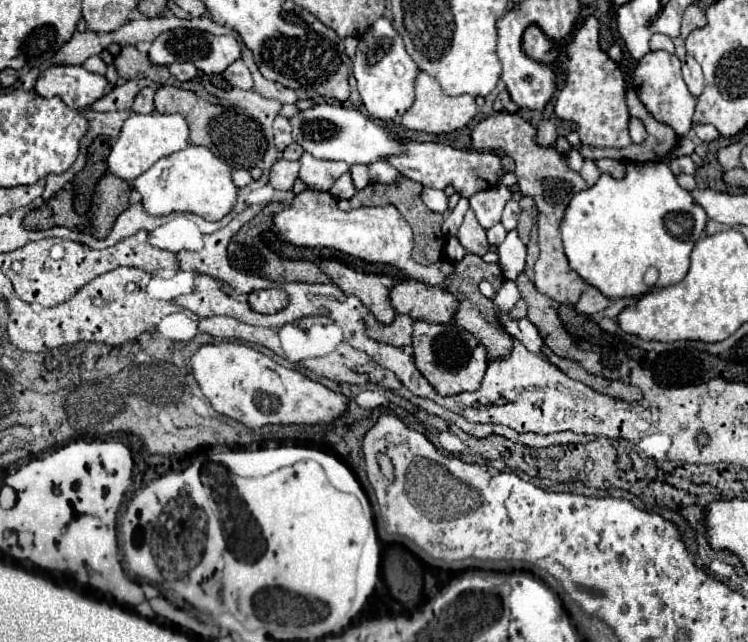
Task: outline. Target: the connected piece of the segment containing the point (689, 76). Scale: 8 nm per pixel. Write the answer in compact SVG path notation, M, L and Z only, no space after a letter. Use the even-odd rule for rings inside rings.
M691 55L683 57L681 63L683 63L683 79L685 79L689 91L691 91L695 97L699 97L701 91L703 91L703 71L701 71L699 63L697 63Z

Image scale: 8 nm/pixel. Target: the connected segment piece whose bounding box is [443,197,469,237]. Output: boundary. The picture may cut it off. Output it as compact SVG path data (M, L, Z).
M461 197L455 209L451 209L451 211L445 211L445 213L443 213L443 217L445 217L443 233L445 233L445 235L449 235L449 237L455 237L455 235L457 235L457 229L459 229L459 225L463 223L463 217L465 217L467 209L469 209L467 199L465 199L465 197Z

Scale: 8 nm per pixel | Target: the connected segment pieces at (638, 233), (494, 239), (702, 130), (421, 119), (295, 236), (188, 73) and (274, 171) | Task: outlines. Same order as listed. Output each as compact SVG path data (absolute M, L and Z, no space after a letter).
M653 161L653 163L627 163L623 179L613 179L611 175L603 173L593 187L575 193L565 211L561 235L571 269L575 269L583 281L597 287L609 299L621 299L637 297L651 289L643 281L643 275L651 265L659 271L657 287L669 287L679 283L687 275L689 255L695 243L699 241L705 225L707 213L703 211L703 207L695 205L691 193L679 187L667 163Z
M500 222L486 231L487 241L491 245L501 245L503 239L505 239L505 235L507 235L507 231L505 231L505 228Z
M693 123L693 129L695 129L695 133L699 133L699 139L703 143L711 143L711 141L721 137L719 131L713 125L697 125L697 123Z
M419 73L417 75L417 83L415 83L415 103L403 115L403 121L401 123L403 123L405 129L413 129L413 131L451 133L455 129L465 127L471 121L471 115L475 115L475 111L477 111L475 97L471 97L471 95L459 95L459 97L445 95L441 91L439 83L435 81L435 77L427 75L427 73Z
M303 191L295 195L291 207L283 209L273 217L279 235L283 241L289 241L299 247L331 247L343 251L347 255L365 259L369 263L387 263L399 267L411 279L445 287L447 277L455 273L453 261L439 261L435 265L423 267L413 261L412 250L414 247L413 233L401 213L393 207L359 207L353 211L341 211L337 201L323 191Z
M189 61L173 63L173 65L169 65L169 69L179 81L191 81L197 75L197 67L193 63L189 63Z
M279 159L273 167L271 167L271 179L269 183L275 189L291 189L293 183L299 177L299 161L287 161L287 159Z

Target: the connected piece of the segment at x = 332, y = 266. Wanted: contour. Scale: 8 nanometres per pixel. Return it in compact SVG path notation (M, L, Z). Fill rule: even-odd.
M321 261L321 271L331 277L331 281L345 293L357 295L363 305L371 309L379 323L391 323L395 319L395 309L391 305L391 289L395 281L387 275L367 275L353 271L339 261Z

